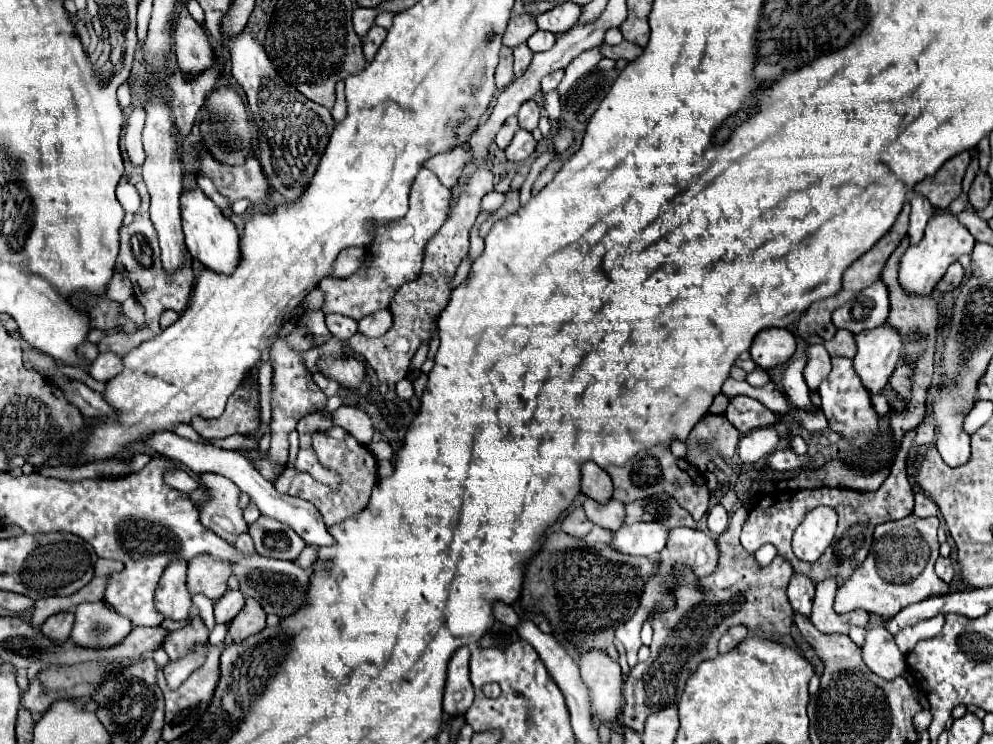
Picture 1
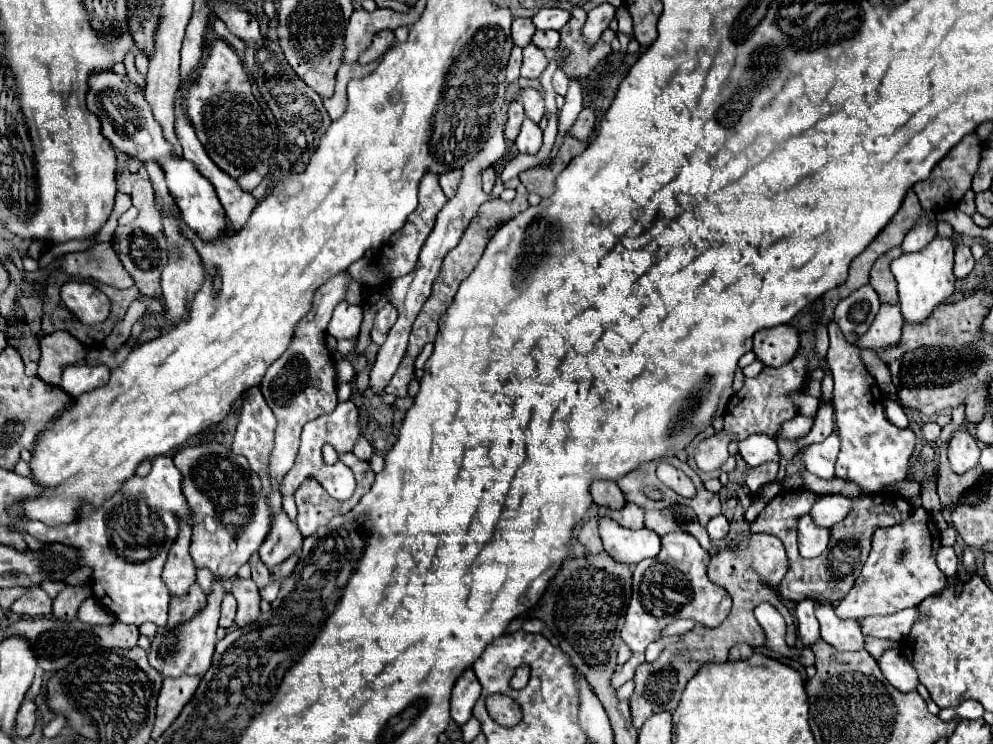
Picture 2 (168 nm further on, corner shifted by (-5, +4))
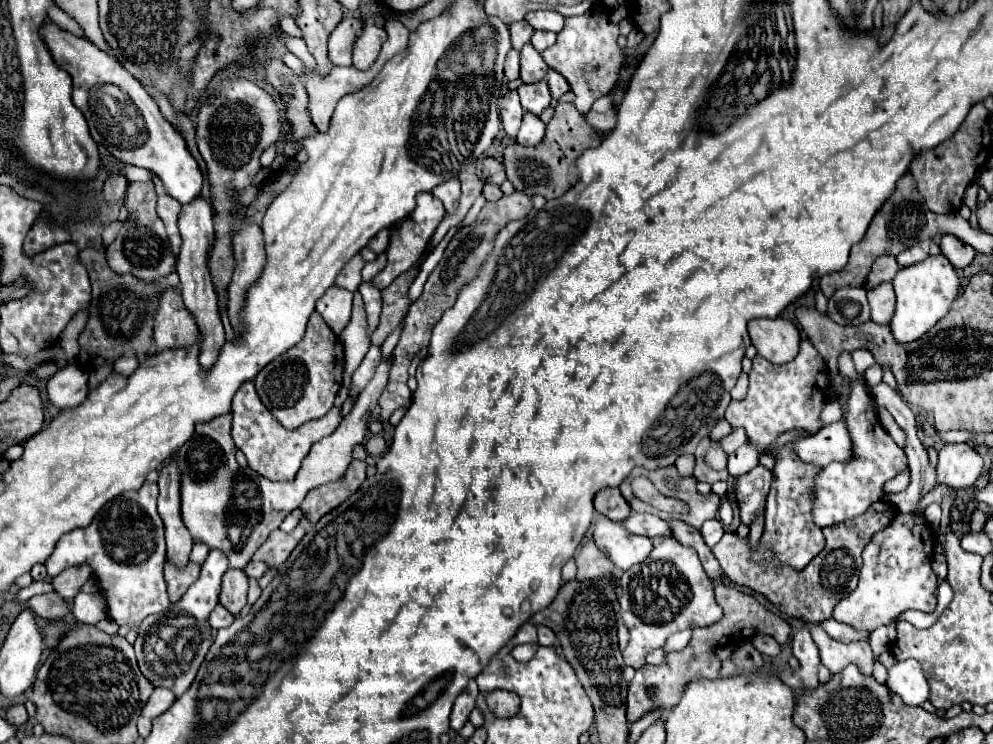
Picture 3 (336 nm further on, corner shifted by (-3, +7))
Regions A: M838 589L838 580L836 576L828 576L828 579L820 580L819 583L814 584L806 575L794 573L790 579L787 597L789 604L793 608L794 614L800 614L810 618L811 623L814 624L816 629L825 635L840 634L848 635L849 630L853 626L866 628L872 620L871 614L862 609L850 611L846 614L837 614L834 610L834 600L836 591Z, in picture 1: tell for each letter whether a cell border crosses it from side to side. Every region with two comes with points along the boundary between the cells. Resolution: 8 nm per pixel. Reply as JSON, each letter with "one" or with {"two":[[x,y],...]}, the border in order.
{"A":{"two":[[815,584],[812,601],[810,617]]}}

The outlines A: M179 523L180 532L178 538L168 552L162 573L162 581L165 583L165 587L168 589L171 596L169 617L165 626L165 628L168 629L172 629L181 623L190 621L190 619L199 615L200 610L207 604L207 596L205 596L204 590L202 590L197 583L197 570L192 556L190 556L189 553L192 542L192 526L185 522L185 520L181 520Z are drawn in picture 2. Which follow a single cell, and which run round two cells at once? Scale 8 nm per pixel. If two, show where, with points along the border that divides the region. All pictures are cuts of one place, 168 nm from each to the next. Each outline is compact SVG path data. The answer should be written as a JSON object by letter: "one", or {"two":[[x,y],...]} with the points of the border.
{"A":{"two":[[196,583],[182,597],[171,597]]}}

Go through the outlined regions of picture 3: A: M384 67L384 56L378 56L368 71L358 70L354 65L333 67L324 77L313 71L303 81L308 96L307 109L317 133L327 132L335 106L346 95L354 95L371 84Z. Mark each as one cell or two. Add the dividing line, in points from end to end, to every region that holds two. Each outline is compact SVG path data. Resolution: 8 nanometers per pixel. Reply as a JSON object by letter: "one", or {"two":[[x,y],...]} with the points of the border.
{"A":"one"}

